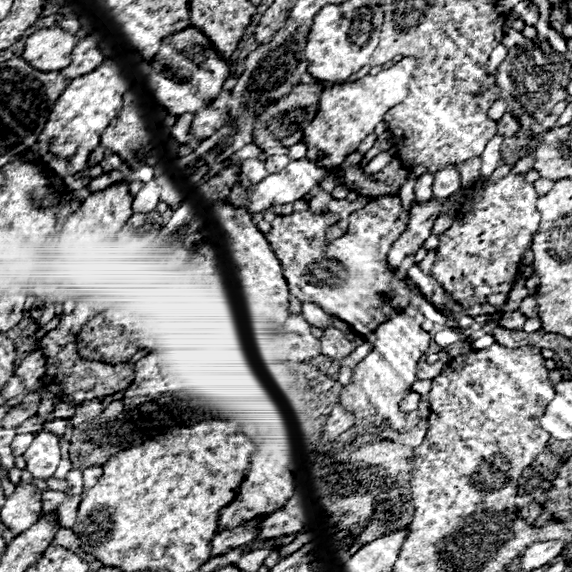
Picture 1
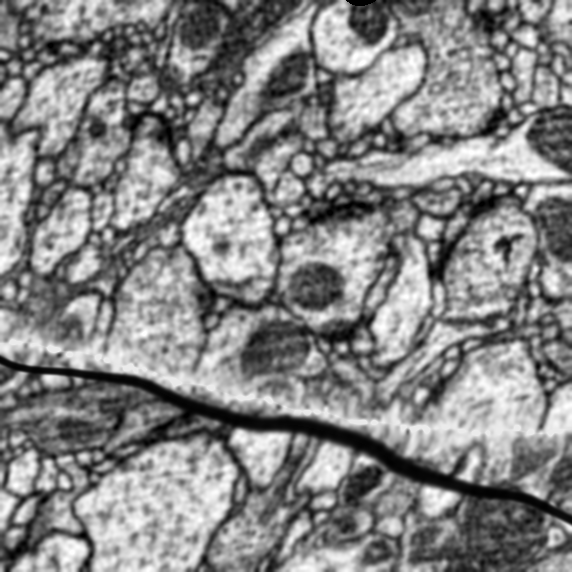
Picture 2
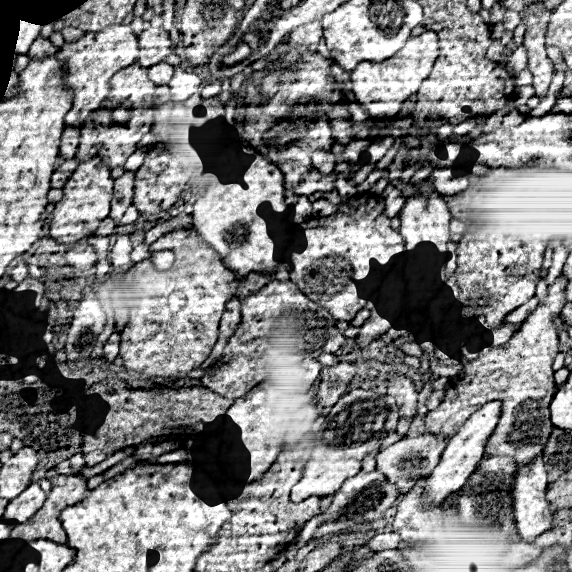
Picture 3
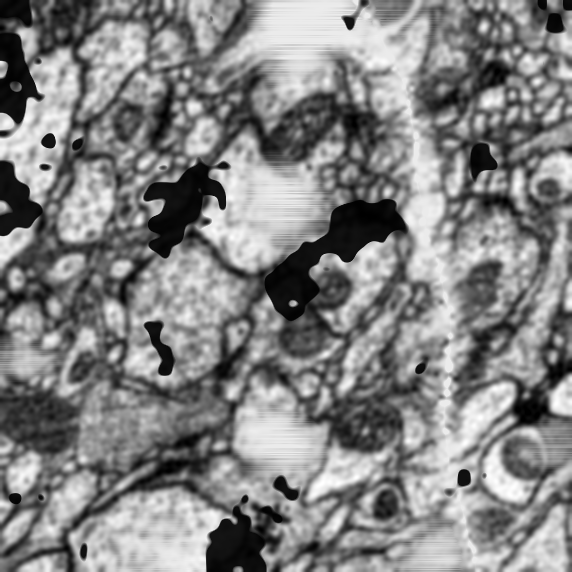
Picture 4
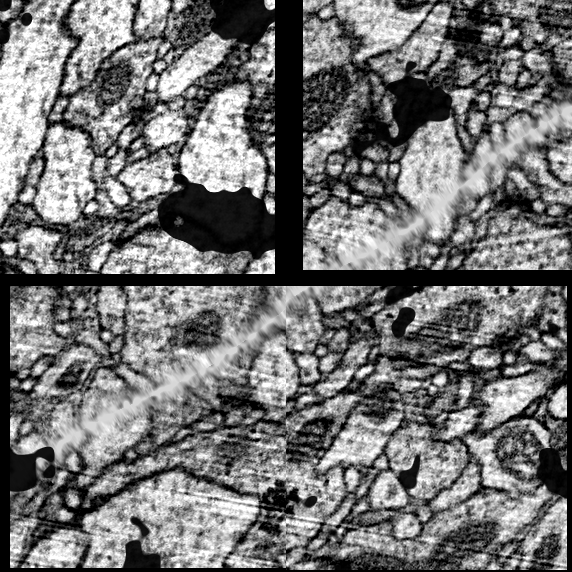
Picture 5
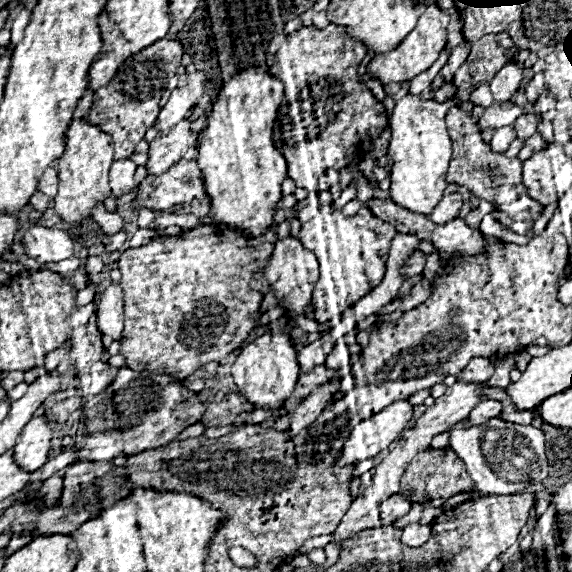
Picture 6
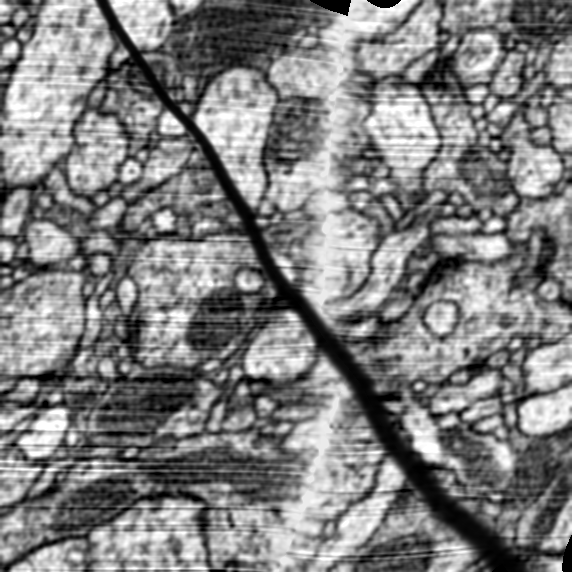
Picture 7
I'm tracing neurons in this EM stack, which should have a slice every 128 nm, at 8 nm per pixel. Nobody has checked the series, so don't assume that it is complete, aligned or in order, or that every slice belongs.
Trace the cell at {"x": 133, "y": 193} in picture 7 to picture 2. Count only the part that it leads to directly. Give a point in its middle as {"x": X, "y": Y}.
{"x": 201, "y": 131}

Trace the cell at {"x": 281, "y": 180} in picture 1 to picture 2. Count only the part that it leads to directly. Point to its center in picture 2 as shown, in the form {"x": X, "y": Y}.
{"x": 557, "y": 145}

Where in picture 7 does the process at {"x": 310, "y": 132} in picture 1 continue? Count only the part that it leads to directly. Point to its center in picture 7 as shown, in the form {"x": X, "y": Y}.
{"x": 387, "y": 56}

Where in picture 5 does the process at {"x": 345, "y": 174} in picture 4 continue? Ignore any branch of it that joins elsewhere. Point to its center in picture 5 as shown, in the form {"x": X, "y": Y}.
{"x": 351, "y": 169}

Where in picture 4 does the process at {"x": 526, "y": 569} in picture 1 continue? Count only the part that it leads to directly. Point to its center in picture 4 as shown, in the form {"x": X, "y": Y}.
{"x": 493, "y": 560}

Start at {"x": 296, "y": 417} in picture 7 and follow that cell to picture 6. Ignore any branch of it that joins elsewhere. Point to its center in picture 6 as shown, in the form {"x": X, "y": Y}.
{"x": 258, "y": 415}

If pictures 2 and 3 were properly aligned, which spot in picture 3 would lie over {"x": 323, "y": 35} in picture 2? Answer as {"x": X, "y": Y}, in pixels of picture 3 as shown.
{"x": 337, "y": 30}

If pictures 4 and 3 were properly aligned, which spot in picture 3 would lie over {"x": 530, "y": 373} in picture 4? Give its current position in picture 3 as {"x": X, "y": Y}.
{"x": 532, "y": 383}

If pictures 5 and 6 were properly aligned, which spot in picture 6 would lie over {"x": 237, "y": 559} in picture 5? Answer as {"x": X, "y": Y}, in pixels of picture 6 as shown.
{"x": 219, "y": 569}

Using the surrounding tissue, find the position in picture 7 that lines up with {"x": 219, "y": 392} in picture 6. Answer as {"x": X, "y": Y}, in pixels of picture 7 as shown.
{"x": 230, "y": 391}

